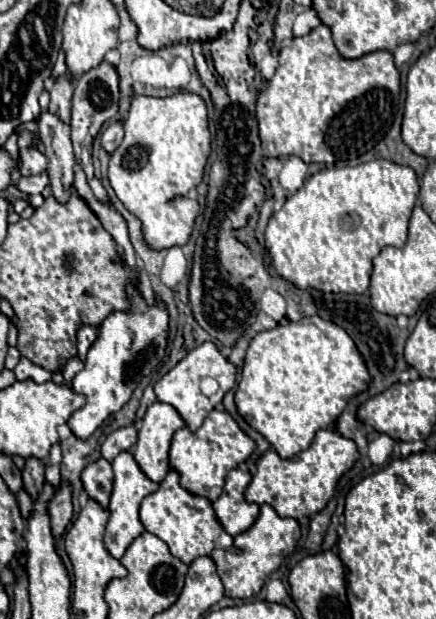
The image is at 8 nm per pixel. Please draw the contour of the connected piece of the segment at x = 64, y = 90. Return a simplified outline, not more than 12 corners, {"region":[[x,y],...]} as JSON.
{"region":[[69,76],[55,82],[49,112],[69,124],[73,82]]}

